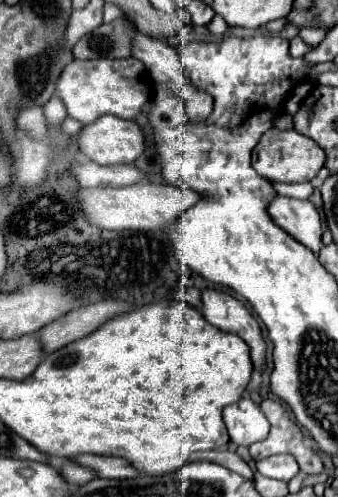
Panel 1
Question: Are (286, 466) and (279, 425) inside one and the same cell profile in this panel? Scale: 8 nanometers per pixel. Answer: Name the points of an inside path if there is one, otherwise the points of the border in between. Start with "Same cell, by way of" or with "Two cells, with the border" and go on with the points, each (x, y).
Two cells, with the border (256, 459), (268, 458), (272, 455), (277, 454), (290, 454), (297, 459)

